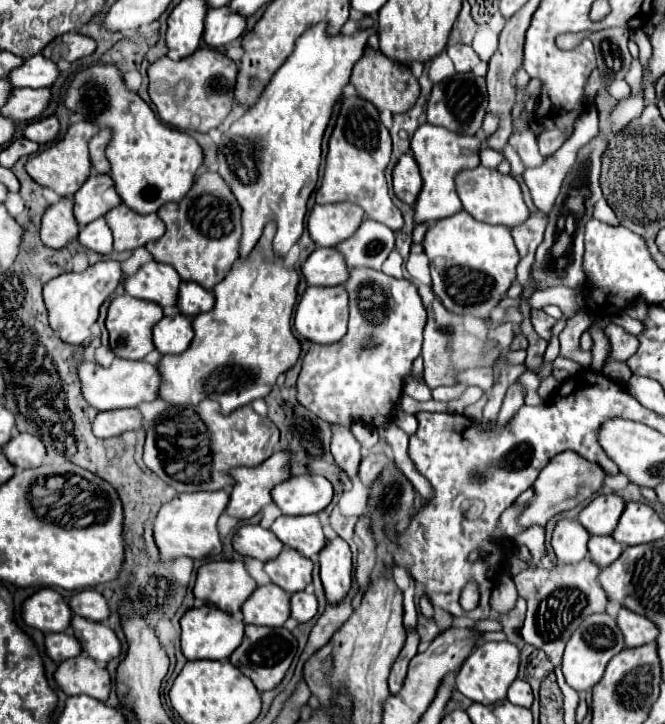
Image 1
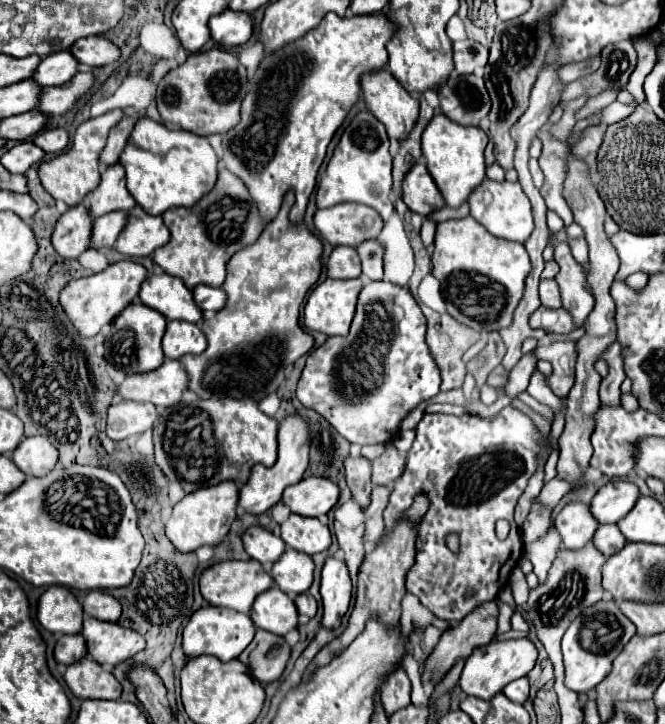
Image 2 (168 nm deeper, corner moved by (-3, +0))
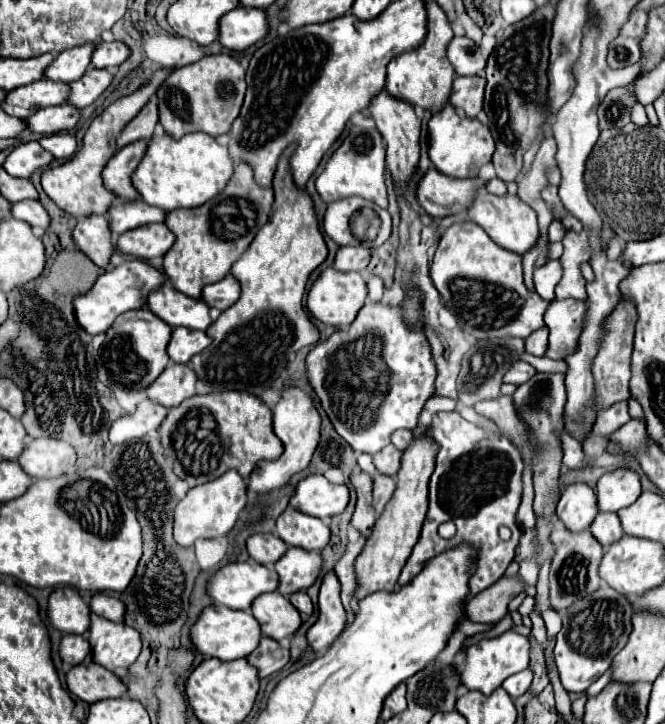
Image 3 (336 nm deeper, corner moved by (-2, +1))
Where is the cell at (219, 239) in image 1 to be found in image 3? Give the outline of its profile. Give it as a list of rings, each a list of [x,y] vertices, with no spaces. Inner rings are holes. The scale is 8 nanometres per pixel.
[[[239,162],[227,188],[213,200],[199,208],[169,212],[165,224],[175,234],[175,244],[165,254],[163,270],[171,284],[191,298],[201,298],[203,286],[225,278],[233,262],[249,248],[257,230],[269,220],[271,204],[273,190],[257,186],[253,168],[247,162]]]

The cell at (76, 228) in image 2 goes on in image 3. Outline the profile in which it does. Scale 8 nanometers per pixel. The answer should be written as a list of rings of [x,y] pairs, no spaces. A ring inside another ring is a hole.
[[[89,216],[77,222],[73,230],[73,240],[83,254],[87,254],[97,266],[107,268],[115,246],[109,234],[109,220],[105,216]]]

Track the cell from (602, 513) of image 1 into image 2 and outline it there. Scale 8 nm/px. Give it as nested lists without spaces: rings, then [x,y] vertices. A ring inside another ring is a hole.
[[[608,481],[594,495],[594,499],[590,503],[590,511],[600,525],[618,523],[634,507],[638,497],[640,497],[640,493],[634,483]]]

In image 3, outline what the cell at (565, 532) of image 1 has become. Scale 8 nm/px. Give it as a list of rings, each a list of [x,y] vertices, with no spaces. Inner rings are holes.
[[[577,482],[577,484],[569,484],[561,492],[561,498],[557,504],[557,516],[561,518],[567,530],[571,532],[587,530],[597,514],[599,514],[597,494],[591,486]]]

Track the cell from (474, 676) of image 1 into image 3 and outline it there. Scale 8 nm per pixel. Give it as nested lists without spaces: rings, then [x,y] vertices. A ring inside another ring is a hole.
[[[509,630],[497,638],[483,638],[477,644],[467,648],[467,662],[465,662],[461,680],[469,690],[491,694],[495,688],[501,686],[505,678],[525,670],[527,666],[529,666],[529,638]]]

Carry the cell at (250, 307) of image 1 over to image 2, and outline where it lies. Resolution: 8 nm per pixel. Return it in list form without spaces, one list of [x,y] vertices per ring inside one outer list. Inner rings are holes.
[[[288,191],[288,195],[282,201],[280,213],[276,215],[274,221],[266,225],[258,241],[232,255],[226,267],[228,275],[222,285],[228,297],[226,305],[212,319],[204,319],[200,327],[208,339],[206,351],[202,351],[200,355],[184,355],[178,359],[184,371],[188,373],[188,379],[190,379],[188,389],[194,391],[200,399],[250,397],[260,401],[278,389],[278,385],[284,381],[286,367],[292,365],[304,353],[308,353],[314,345],[314,339],[300,329],[298,315],[300,315],[300,305],[304,303],[308,289],[320,277],[322,243],[304,225],[296,227],[288,221],[288,211],[292,205],[294,205],[294,193]]]

